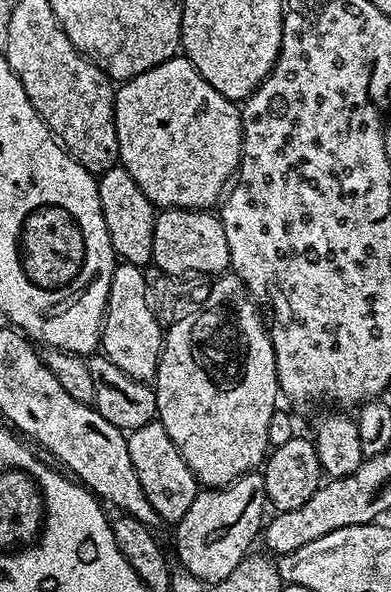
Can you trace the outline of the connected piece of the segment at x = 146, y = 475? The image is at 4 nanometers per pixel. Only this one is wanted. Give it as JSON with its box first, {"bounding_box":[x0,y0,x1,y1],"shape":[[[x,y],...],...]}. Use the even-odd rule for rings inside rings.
{"bounding_box":[126,422,201,522],"shape":[[[152,422],[126,433],[126,437],[129,462],[133,462],[133,470],[137,470],[137,478],[141,482],[141,490],[145,490],[145,498],[149,498],[149,506],[153,506],[165,522],[185,518],[185,510],[193,506],[193,498],[201,491],[201,485],[193,470],[189,470],[181,450],[173,446],[173,438],[169,438],[165,426]]]}

